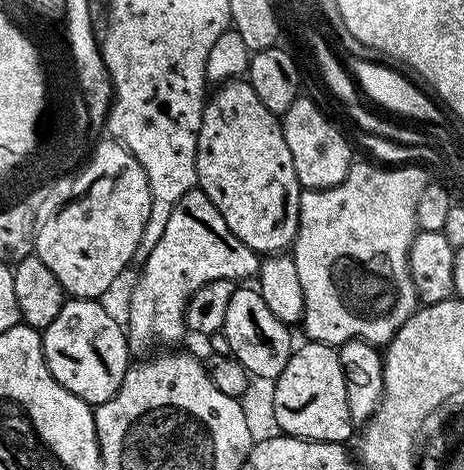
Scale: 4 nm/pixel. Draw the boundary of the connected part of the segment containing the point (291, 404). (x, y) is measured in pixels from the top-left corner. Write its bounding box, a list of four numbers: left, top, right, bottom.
[271,341,354,443]

